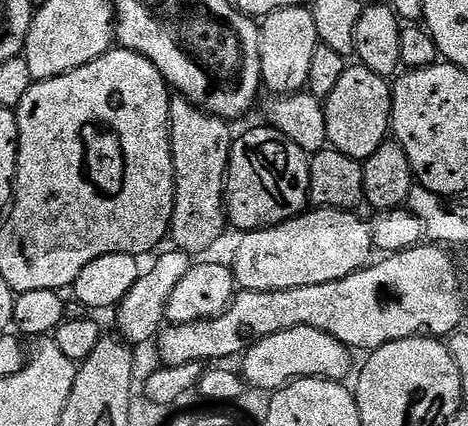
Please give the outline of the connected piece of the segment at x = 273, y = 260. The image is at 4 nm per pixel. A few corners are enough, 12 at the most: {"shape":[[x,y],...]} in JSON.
{"shape":[[316,205],[241,237],[237,288],[326,285],[369,262],[372,229]]}

